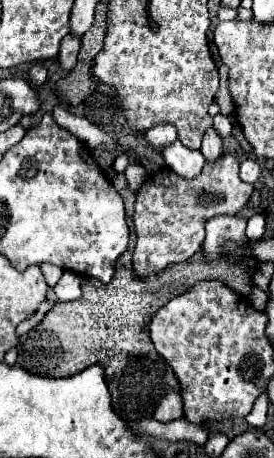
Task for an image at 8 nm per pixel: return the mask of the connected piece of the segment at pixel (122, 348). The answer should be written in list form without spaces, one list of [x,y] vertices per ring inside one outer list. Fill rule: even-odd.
[[[124,188],[120,190],[120,196],[126,208],[130,238],[126,252],[116,260],[116,274],[112,282],[106,286],[96,286],[88,282],[88,278],[84,278],[82,296],[74,302],[58,302],[34,330],[30,330],[26,336],[20,336],[16,350],[18,366],[46,378],[72,376],[92,364],[100,364],[108,378],[114,412],[120,418],[134,422],[140,418],[148,418],[156,402],[168,390],[178,390],[178,380],[172,368],[156,352],[150,340],[148,324],[156,310],[202,280],[220,280],[242,296],[250,296],[250,290],[254,288],[252,278],[258,266],[246,266],[244,260],[234,262],[222,258],[212,262],[182,262],[168,266],[156,276],[138,278],[132,270],[132,250],[136,244],[133,227],[134,192]]]

